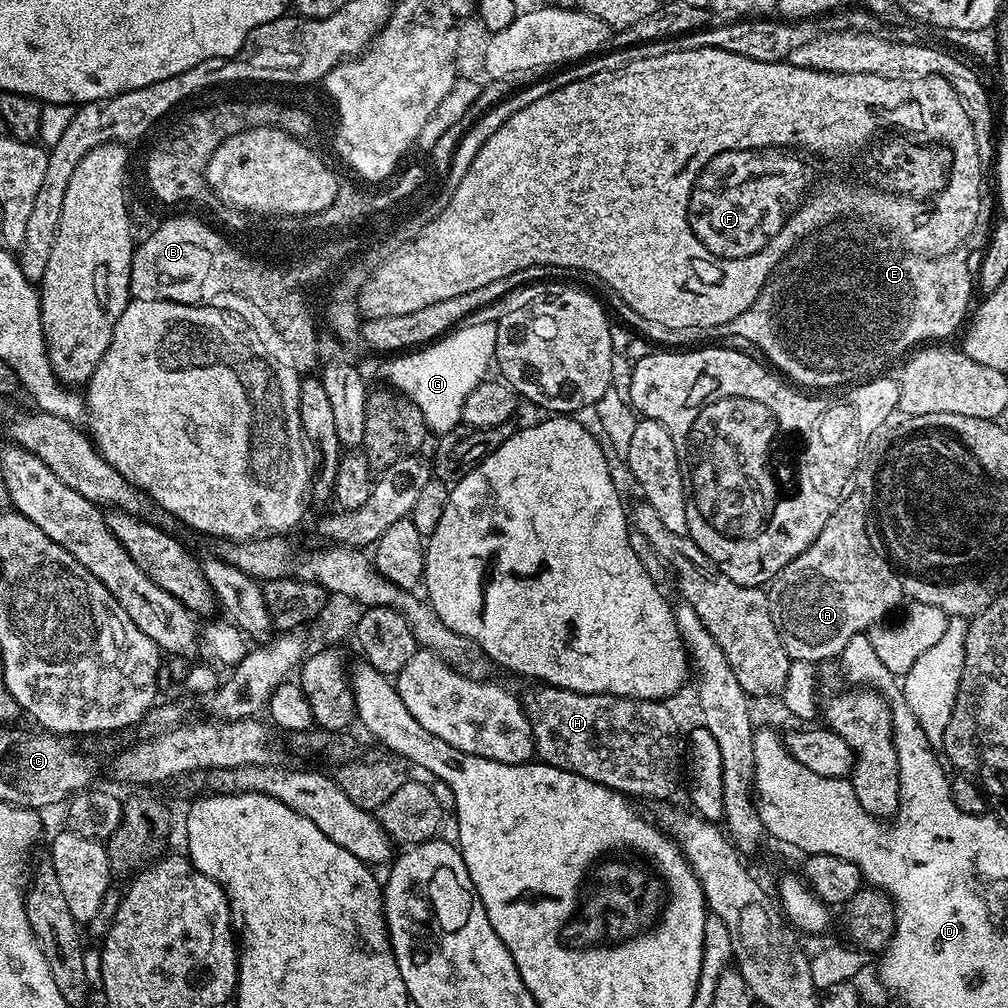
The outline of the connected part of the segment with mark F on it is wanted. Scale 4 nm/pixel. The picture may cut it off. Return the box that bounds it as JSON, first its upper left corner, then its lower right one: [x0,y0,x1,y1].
[688,148,809,260]

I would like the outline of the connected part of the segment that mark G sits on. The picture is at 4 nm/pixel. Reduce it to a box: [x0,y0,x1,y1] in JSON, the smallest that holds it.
[384,322,496,434]

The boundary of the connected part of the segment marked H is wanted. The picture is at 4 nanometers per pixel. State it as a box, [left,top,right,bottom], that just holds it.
[522,686,682,800]

